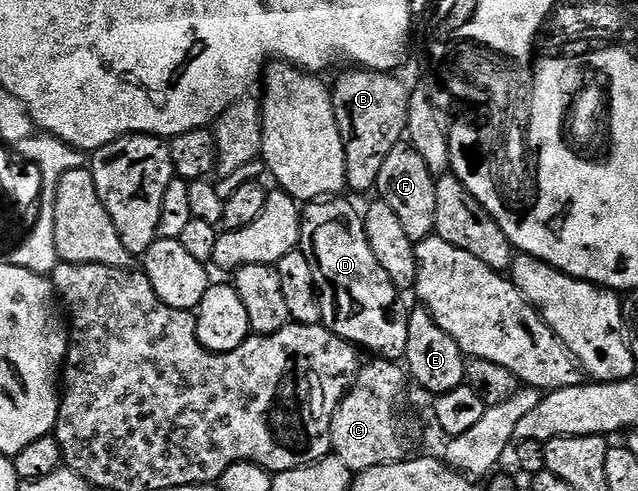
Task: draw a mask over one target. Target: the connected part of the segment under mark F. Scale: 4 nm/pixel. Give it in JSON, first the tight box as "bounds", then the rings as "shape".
{"bounds":[375,143,437,243],"shape":[[[402,143],[396,145],[391,151],[391,155],[387,155],[387,159],[383,159],[383,167],[379,171],[375,193],[379,200],[387,203],[387,207],[391,207],[391,211],[395,211],[395,216],[398,217],[403,231],[407,234],[407,239],[416,243],[434,236],[436,186],[437,178],[431,175],[431,171],[427,171],[427,163],[420,157],[419,151],[415,151],[408,143]]]}

